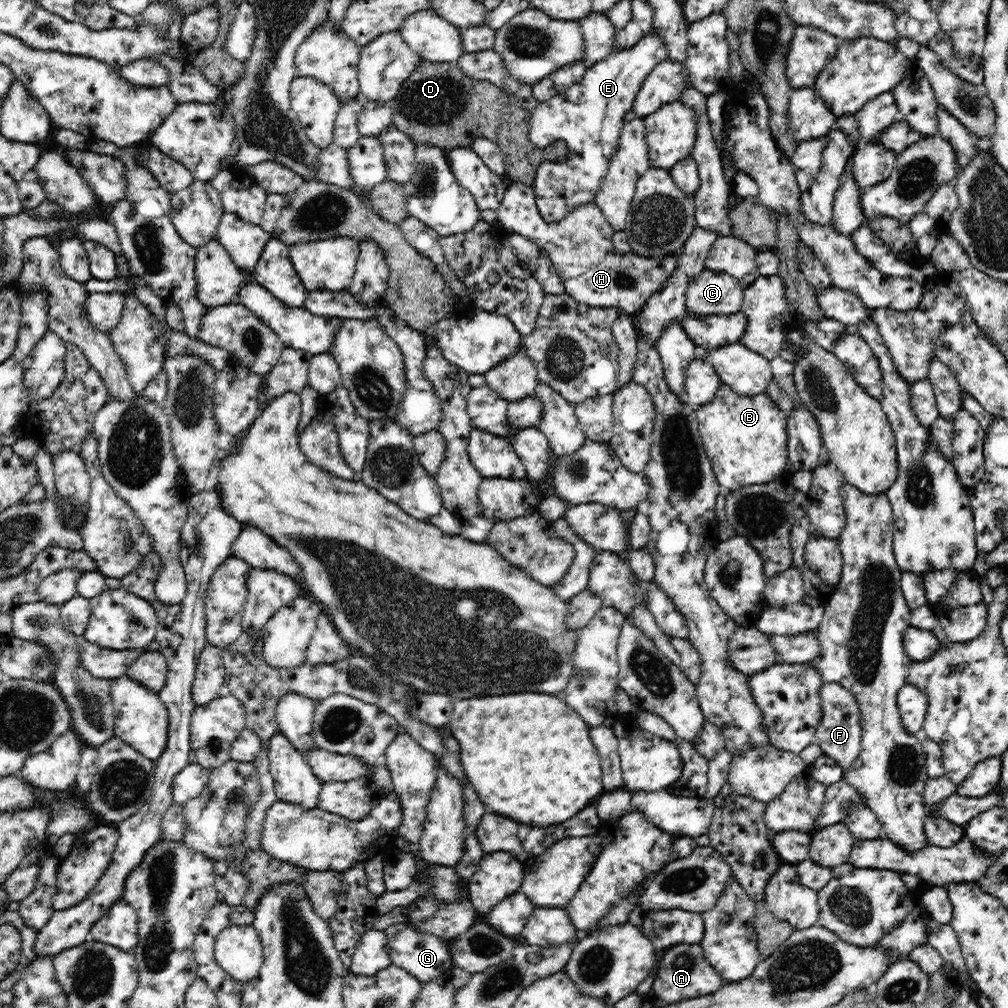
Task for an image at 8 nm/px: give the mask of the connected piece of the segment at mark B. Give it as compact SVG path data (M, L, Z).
M720 383L718 393L709 404L695 407L698 429L705 448L705 455L718 481L727 492L738 492L741 488L754 484L768 483L778 476L782 476L788 460L788 415L776 407L776 404L766 395L740 396L732 391L728 385Z

